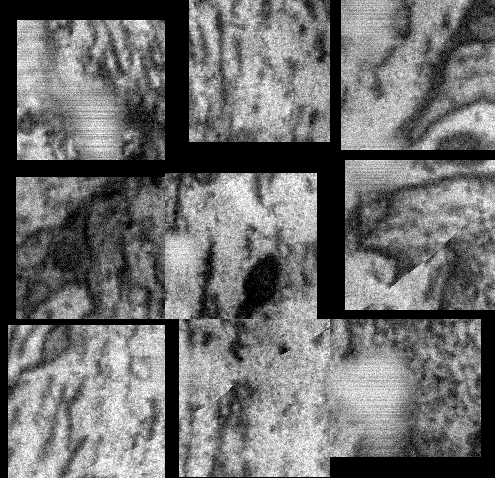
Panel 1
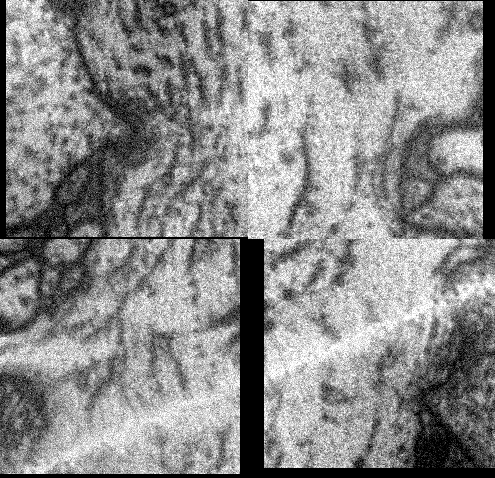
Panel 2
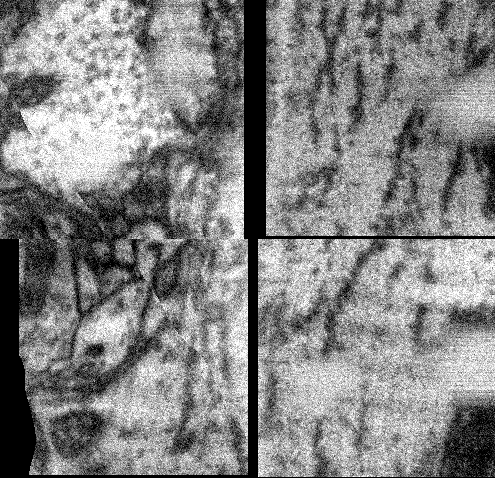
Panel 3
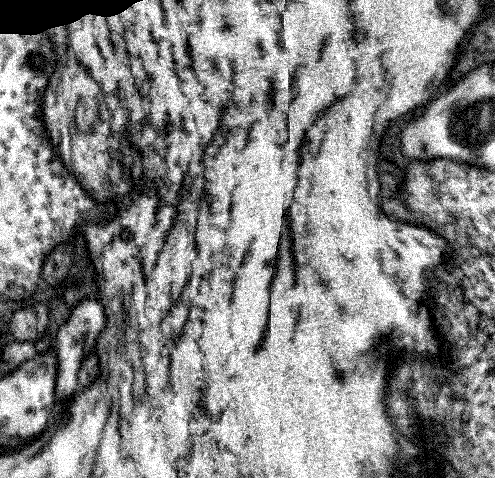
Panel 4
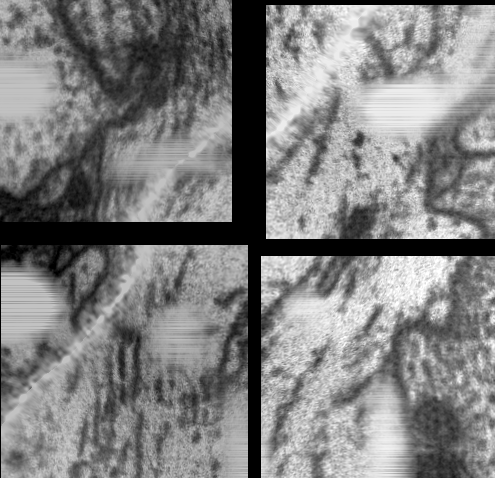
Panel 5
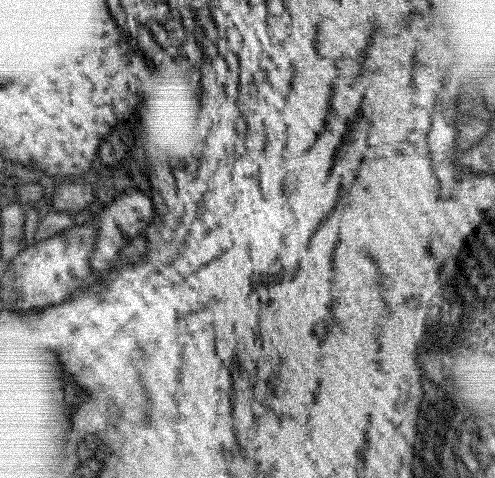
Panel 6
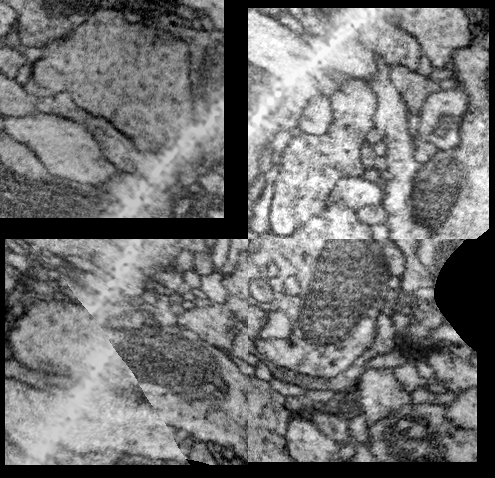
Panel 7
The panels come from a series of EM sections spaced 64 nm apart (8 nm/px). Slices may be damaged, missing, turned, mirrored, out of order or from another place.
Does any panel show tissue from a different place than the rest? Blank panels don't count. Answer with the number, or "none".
7

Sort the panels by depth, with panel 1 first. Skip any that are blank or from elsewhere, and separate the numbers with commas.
1, 5, 3, 4, 6, 2

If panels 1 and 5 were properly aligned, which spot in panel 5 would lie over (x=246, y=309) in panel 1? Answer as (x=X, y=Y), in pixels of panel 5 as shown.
(x=333, y=274)

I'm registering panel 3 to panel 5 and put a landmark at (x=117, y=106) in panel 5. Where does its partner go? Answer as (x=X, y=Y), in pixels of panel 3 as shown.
(x=192, y=132)

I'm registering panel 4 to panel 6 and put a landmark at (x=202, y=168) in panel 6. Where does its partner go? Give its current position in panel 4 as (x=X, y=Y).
(x=143, y=264)

